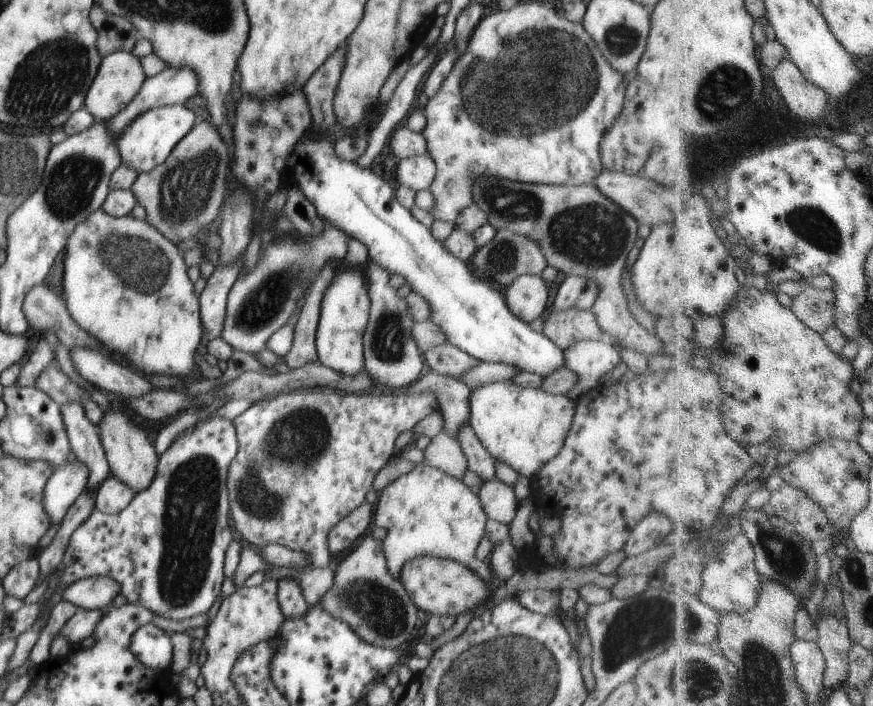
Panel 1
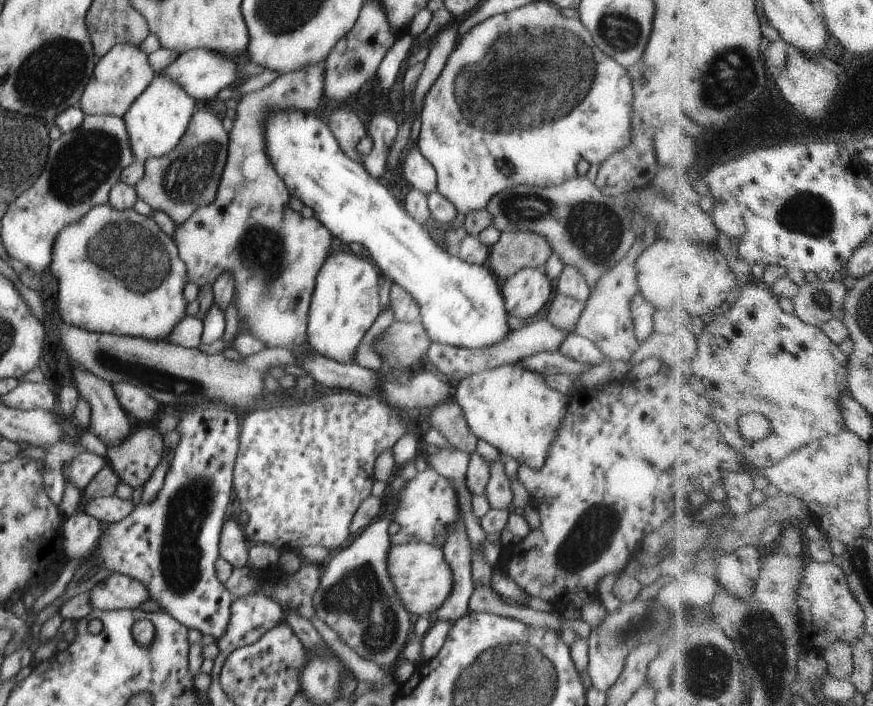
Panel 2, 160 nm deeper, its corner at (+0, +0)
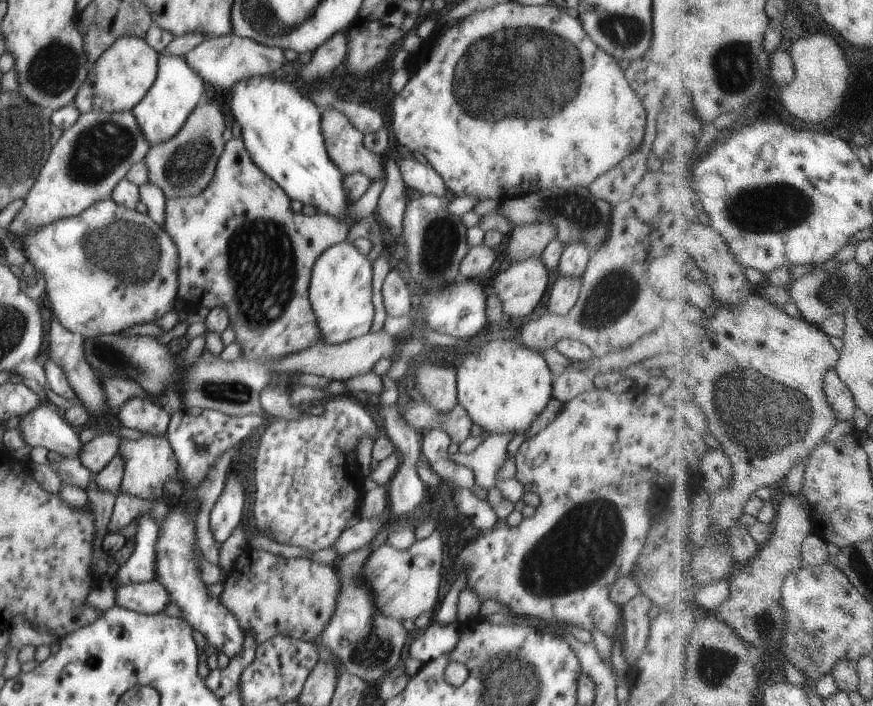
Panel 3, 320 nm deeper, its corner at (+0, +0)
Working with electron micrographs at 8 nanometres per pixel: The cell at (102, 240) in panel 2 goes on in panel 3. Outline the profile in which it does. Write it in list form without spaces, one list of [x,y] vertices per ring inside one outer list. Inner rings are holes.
[[[111,198],[104,199],[100,202],[89,206],[85,211],[82,211],[76,217],[70,216],[63,218],[41,229],[34,229],[33,233],[28,233],[23,240],[19,241],[19,246],[23,253],[27,256],[30,264],[44,276],[46,291],[50,300],[51,308],[55,317],[65,326],[70,332],[81,334],[84,338],[102,337],[106,335],[120,334],[134,325],[141,325],[142,323],[154,323],[163,314],[175,309],[175,304],[178,299],[178,267],[179,258],[177,246],[174,241],[166,234],[166,231],[150,218],[148,214],[142,214],[136,209],[132,210],[119,204],[116,204]]]

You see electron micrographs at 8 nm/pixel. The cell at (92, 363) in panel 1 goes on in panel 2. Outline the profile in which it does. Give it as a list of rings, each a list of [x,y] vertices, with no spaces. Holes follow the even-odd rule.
[[[127,382],[112,383],[123,411],[134,420],[146,422],[156,416],[162,405],[145,390]]]

